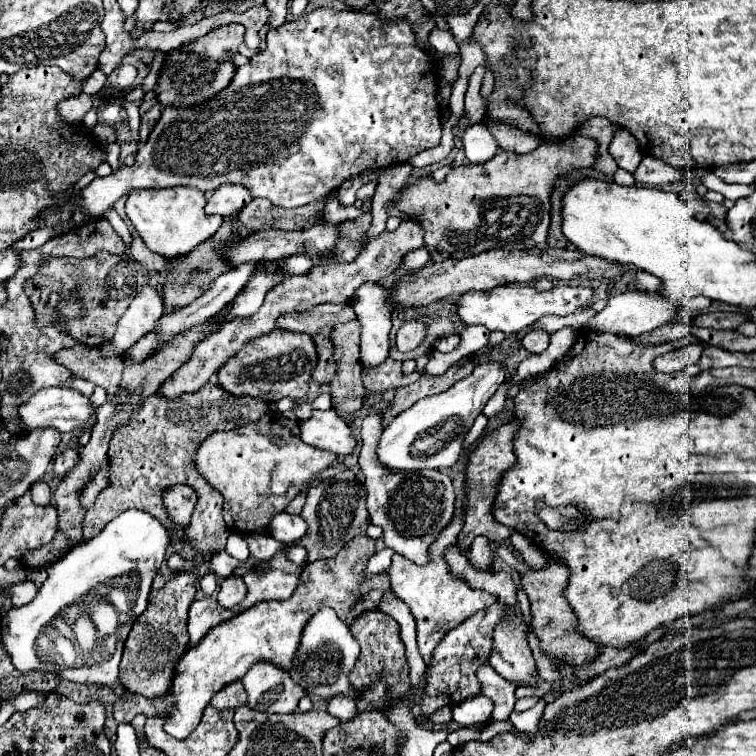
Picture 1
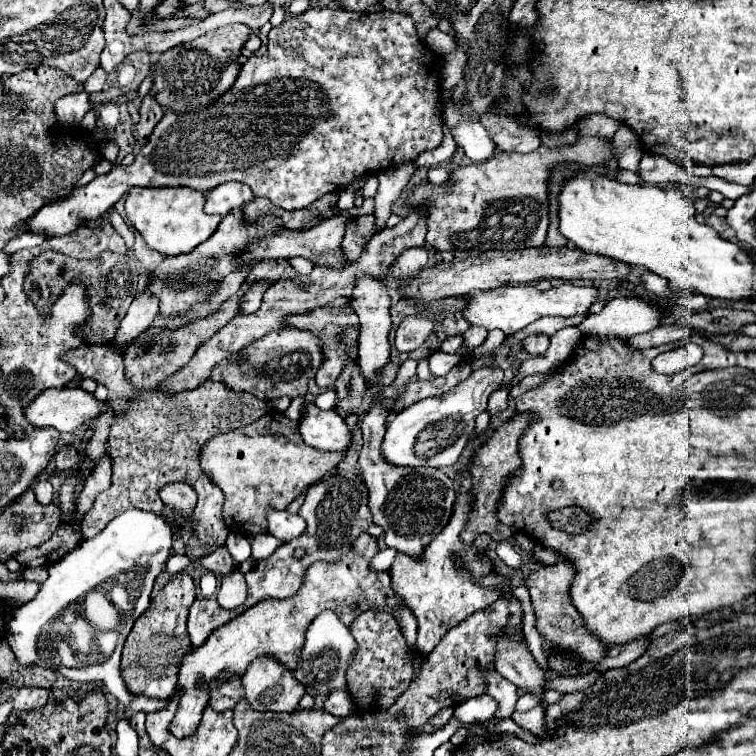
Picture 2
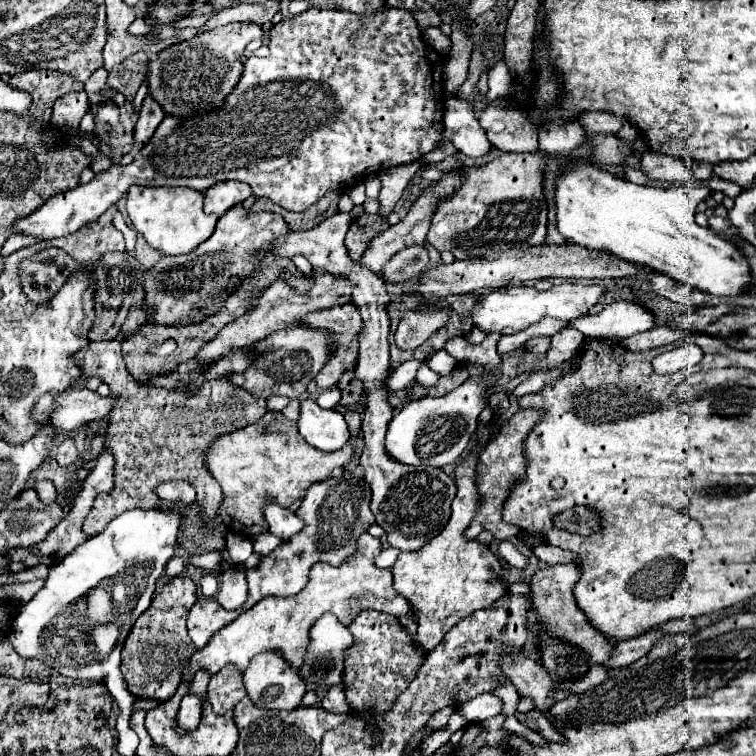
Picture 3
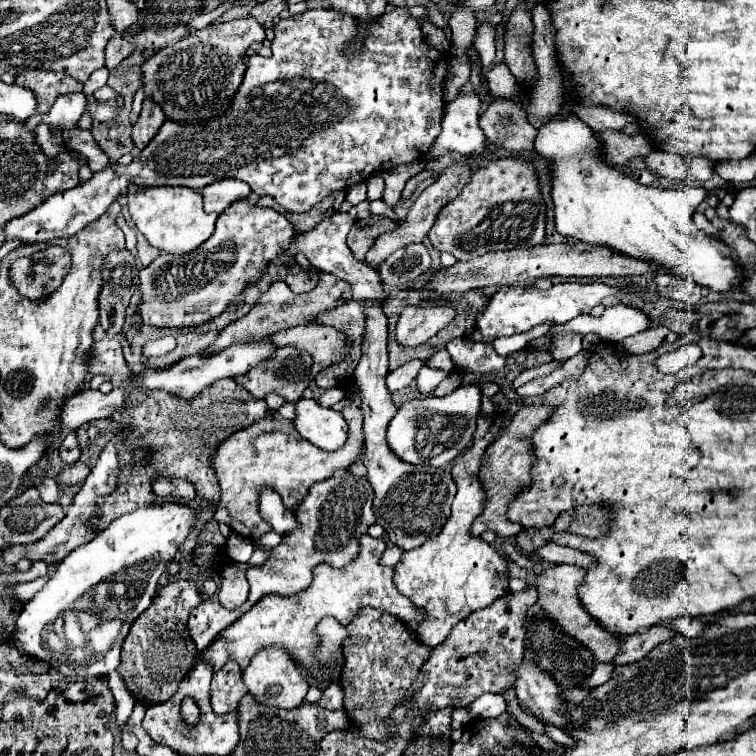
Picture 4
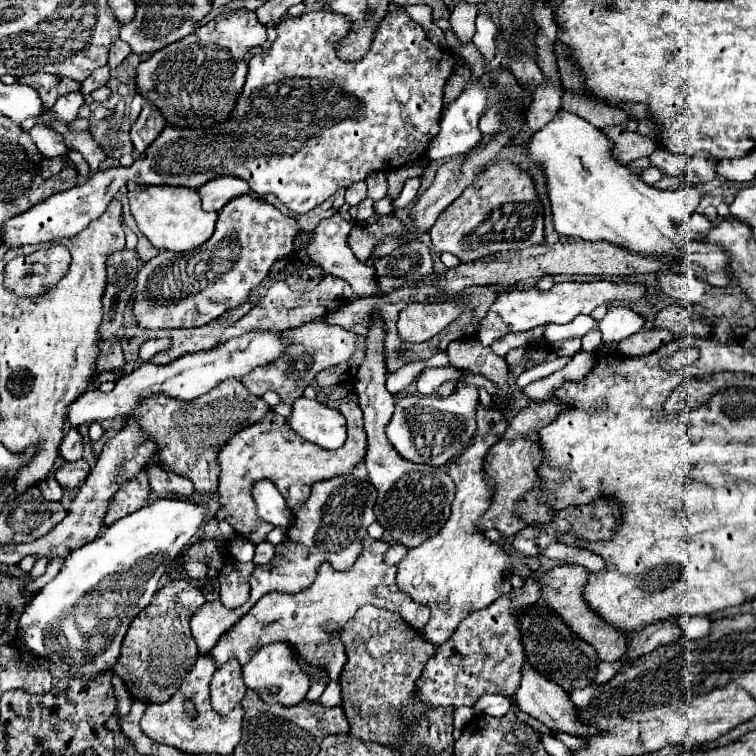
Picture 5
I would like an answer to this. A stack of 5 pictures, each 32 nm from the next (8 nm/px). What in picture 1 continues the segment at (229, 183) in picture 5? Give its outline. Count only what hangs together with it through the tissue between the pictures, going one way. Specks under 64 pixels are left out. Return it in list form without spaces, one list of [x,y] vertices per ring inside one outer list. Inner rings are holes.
[[[222,184],[208,194],[206,212],[228,218],[234,212],[240,212],[250,200],[252,196],[248,194],[248,188],[240,188],[240,184]]]

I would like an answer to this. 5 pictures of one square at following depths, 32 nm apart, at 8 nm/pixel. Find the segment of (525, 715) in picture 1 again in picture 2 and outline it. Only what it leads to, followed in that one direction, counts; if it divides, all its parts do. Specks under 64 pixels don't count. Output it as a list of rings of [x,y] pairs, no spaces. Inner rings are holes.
[[[536,706],[536,708],[528,710],[528,712],[514,712],[514,720],[516,720],[516,724],[520,724],[522,728],[534,732],[540,738],[556,738],[546,726],[542,706]]]

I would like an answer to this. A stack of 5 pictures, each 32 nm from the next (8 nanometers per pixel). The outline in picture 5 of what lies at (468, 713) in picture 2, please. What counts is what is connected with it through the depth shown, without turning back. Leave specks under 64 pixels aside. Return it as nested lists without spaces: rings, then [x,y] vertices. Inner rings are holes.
[[[486,694],[476,702],[474,710],[484,712],[484,714],[492,714],[492,716],[504,716],[512,710],[512,706],[514,706],[512,698],[506,698],[500,694]]]

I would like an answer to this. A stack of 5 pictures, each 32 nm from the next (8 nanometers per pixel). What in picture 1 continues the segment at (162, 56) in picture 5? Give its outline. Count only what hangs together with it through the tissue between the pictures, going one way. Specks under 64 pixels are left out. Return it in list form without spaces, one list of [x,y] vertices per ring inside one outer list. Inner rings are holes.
[[[228,24],[210,34],[194,40],[188,46],[176,48],[166,54],[164,66],[158,76],[158,84],[154,88],[156,98],[162,106],[176,106],[176,108],[192,108],[204,104],[218,92],[226,90],[236,74],[236,66],[232,56],[238,52],[238,46],[244,42],[246,28],[242,24]]]

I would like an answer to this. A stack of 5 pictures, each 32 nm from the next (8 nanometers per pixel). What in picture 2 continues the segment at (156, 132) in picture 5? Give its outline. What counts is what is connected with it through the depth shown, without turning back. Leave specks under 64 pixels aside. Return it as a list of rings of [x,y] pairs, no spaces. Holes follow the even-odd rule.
[[[146,94],[142,100],[142,106],[140,106],[140,120],[136,124],[136,140],[140,146],[144,146],[148,142],[150,134],[154,132],[156,124],[162,120],[162,116],[164,116],[162,106],[156,104],[152,94]]]

